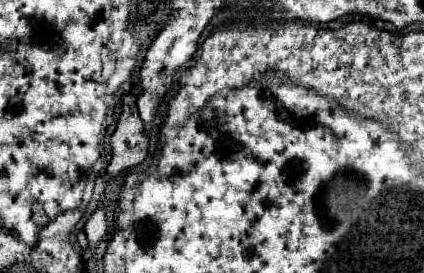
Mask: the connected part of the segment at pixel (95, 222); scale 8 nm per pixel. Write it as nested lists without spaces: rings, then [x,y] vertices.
[[[97,209],[93,213],[93,217],[85,223],[85,233],[87,233],[87,239],[89,239],[89,245],[95,247],[107,233],[107,221],[105,221],[105,211],[103,209]]]

